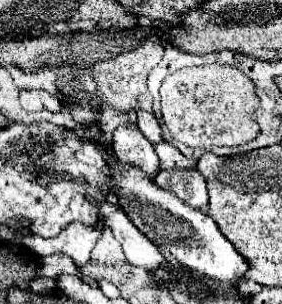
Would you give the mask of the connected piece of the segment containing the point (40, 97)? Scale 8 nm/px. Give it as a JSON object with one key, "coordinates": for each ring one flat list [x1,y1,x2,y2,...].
{"coordinates":[[21,90,21,104,27,110,51,110,51,112,59,112,61,104,59,98,45,92,45,90]]}

